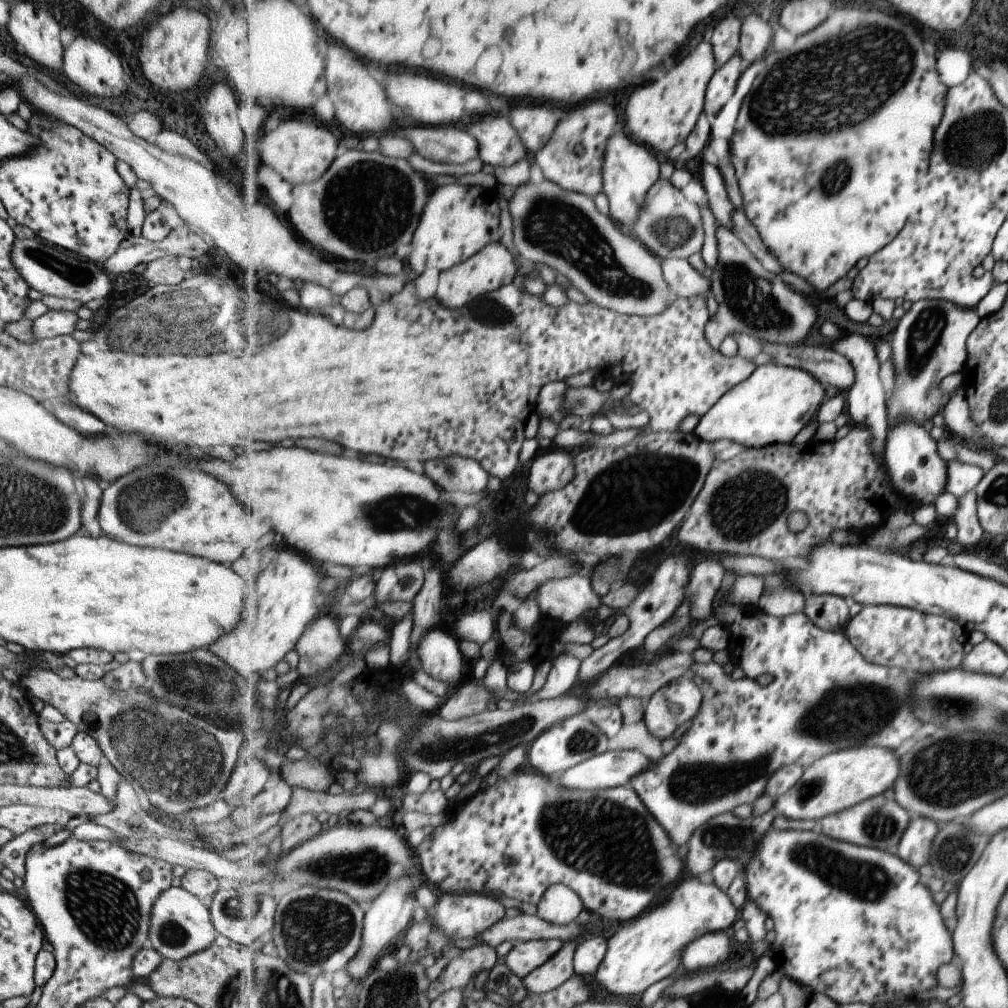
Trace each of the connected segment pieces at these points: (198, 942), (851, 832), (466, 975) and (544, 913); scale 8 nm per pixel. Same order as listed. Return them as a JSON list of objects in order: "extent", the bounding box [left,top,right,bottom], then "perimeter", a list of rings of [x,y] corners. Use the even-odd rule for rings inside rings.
[{"extent":[147,887,216,961],"perimeter":[[[169,887],[162,891],[149,912],[147,945],[162,959],[178,961],[195,954],[207,948],[216,935],[210,921],[207,903],[189,894],[183,887]]]},{"extent":[821,795,910,851],"perimeter":[[[882,795],[869,798],[843,812],[833,814],[827,819],[821,819],[822,832],[826,836],[885,851],[896,851],[905,832],[908,831],[910,823],[908,810],[895,799],[889,799]]]},{"extent":[428,943,497,1001],"perimeter":[[[480,943],[461,950],[432,982],[428,990],[429,998],[434,1001],[438,996],[451,989],[463,989],[469,980],[483,970],[491,971],[497,964],[495,947]]]},{"extent":[537,883,586,925],"perimeter":[[[557,883],[547,889],[537,905],[537,914],[556,925],[572,923],[586,909],[580,893],[565,883]]]}]

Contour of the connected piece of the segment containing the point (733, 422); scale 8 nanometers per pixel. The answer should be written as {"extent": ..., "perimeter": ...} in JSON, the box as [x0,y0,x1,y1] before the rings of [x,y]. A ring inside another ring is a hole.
{"extent":[694,362,825,449],"perimeter":[[[769,362],[759,365],[747,380],[726,392],[708,414],[701,417],[694,430],[708,441],[727,439],[747,448],[772,449],[774,444],[793,443],[796,436],[817,419],[823,400],[825,385],[812,373]]]}

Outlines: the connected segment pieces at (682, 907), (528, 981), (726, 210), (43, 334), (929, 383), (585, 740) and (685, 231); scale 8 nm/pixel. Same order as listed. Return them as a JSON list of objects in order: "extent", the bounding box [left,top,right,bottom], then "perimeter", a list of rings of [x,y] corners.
[{"extent":[595,875,741,996],"perimeter":[[[689,875],[689,878],[681,880],[681,884],[675,888],[673,896],[665,904],[652,908],[636,919],[627,921],[625,926],[618,929],[608,939],[608,953],[600,964],[595,979],[605,990],[617,994],[617,996],[643,994],[653,984],[657,984],[677,972],[677,968],[682,966],[683,952],[691,942],[695,942],[697,938],[701,938],[707,932],[730,931],[740,914],[741,910],[733,904],[732,898],[723,889],[716,886],[712,880],[702,876]]]},{"extent":[523,940,578,993],"perimeter":[[[577,940],[565,942],[564,948],[553,955],[547,963],[542,964],[523,980],[531,993],[546,993],[559,988],[576,974],[574,956],[578,949]]]},{"extent":[701,164,733,230],"perimeter":[[[703,164],[701,184],[717,222],[732,230],[733,203],[728,195],[728,186],[718,166]]]},{"extent":[32,311,78,340],"perimeter":[[[47,311],[44,316],[32,321],[32,336],[34,340],[71,335],[76,330],[78,318],[74,312]]]},{"extent":[888,299,980,430],"perimeter":[[[921,299],[911,303],[909,310],[905,312],[893,331],[895,334],[892,333],[890,339],[891,362],[895,368],[895,376],[891,383],[896,388],[888,400],[890,430],[909,419],[921,425],[925,418],[932,419],[933,415],[941,412],[941,408],[955,392],[951,395],[942,393],[938,387],[939,381],[945,375],[960,372],[966,359],[967,338],[979,326],[980,319],[973,310],[959,308],[946,300]]]},{"extent":[527,715,611,777],"perimeter":[[[577,715],[542,732],[530,746],[528,746],[527,760],[544,775],[554,777],[559,772],[565,773],[571,767],[583,761],[610,750],[611,744],[608,736],[585,716]]]},{"extent":[632,177,703,260],"perimeter":[[[659,177],[646,196],[646,204],[634,222],[632,234],[662,260],[687,259],[703,248],[703,224],[699,206],[689,202],[671,180]]]}]

